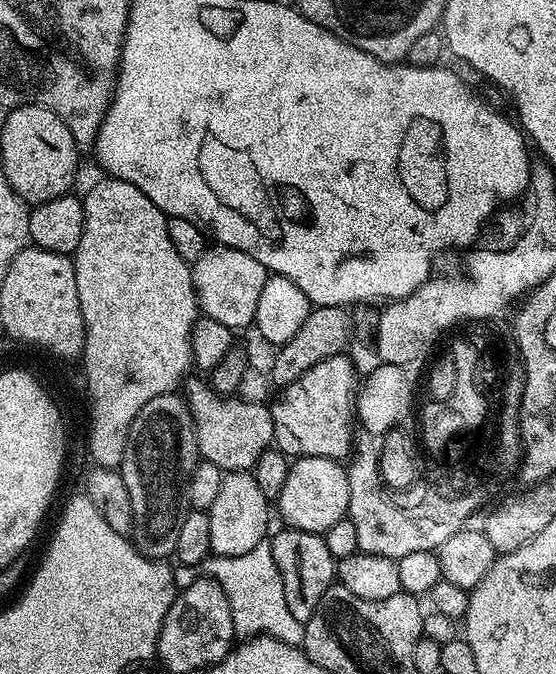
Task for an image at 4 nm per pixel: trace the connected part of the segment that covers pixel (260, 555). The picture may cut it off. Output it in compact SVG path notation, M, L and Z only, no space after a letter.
M271 543L259 544L254 546L254 550L249 550L246 554L238 554L237 556L213 555L207 561L207 568L207 575L215 580L216 585L223 590L230 602L230 610L234 614L234 630L237 637L251 638L263 634L287 644L303 645L304 624L298 622L298 618L294 618L294 614L290 614L290 610L286 606L286 590L282 590L282 574L274 562Z

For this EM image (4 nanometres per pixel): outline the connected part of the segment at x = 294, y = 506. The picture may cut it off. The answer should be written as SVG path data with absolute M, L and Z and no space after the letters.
M302 456L291 461L278 501L280 516L287 527L323 534L334 522L347 517L349 506L348 470L341 461L317 456Z

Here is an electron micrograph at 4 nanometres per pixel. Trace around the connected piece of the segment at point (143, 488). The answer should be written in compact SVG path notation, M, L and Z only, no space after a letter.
M167 392L158 398L150 398L150 402L146 402L146 406L138 410L138 418L134 418L128 431L126 454L122 454L118 471L122 482L126 482L126 490L130 494L131 535L134 537L136 547L144 556L168 558L175 553L178 546L178 530L182 530L182 522L188 517L190 511L188 483L201 459L196 422L183 395Z

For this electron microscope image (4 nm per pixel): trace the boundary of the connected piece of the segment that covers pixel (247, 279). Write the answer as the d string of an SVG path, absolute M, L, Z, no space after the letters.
M223 246L205 247L202 258L192 265L192 281L199 311L233 330L244 328L247 324L249 327L256 319L258 297L269 275L268 269L258 262L258 258L250 258L250 254L242 254L242 250Z

